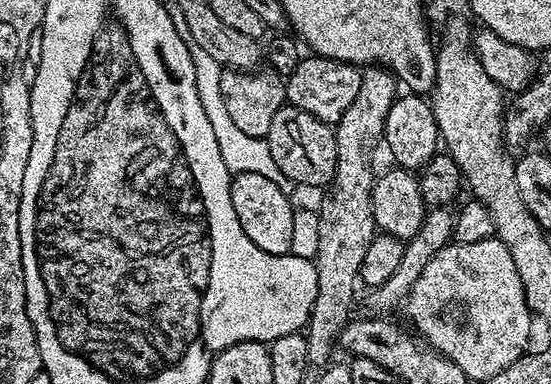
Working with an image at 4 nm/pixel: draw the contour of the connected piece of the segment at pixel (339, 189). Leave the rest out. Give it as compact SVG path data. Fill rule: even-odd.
M371 65L361 69L359 95L355 95L355 103L343 111L343 119L339 119L335 126L335 175L329 186L324 190L324 197L317 206L316 215L319 219L318 250L313 258L316 267L316 297L315 306L309 316L309 323L305 328L308 339L308 359L312 366L325 364L331 351L335 349L335 342L340 338L341 331L351 319L351 305L360 278L363 258L367 255L367 248L376 237L377 228L374 223L373 209L373 148L382 144L385 136L385 120L387 111L391 111L394 101L399 96L399 82L390 70Z

